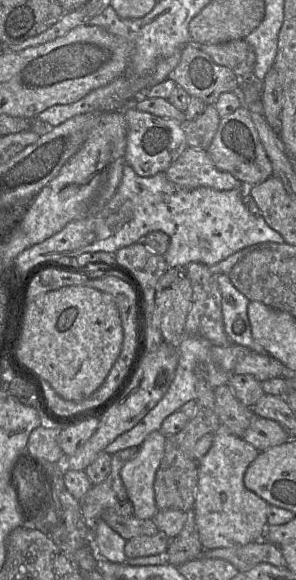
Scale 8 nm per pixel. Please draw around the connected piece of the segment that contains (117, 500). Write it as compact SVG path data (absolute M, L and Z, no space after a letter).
M130 447L112 454L111 470L107 478L92 485L79 499L82 517L92 532L107 509L114 509L122 516L133 516L133 504L130 501L123 481L121 469L139 452L139 447Z

